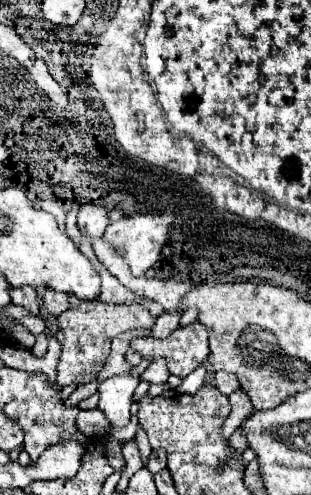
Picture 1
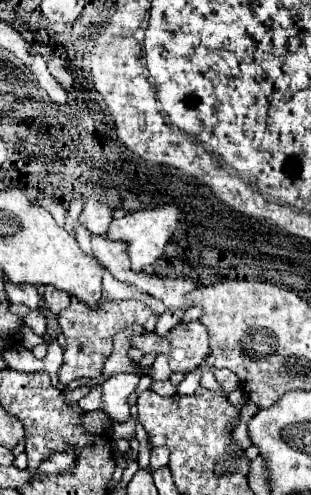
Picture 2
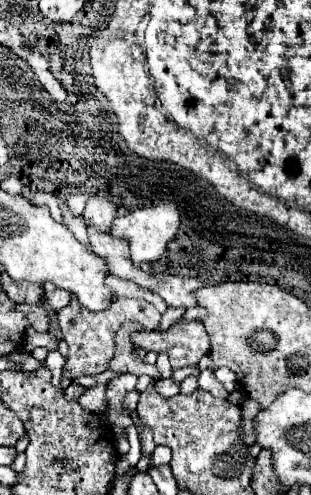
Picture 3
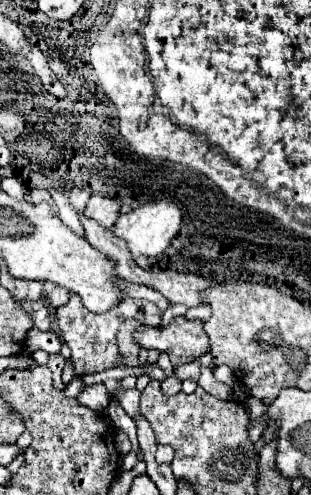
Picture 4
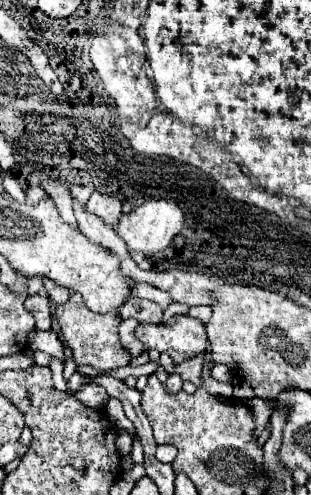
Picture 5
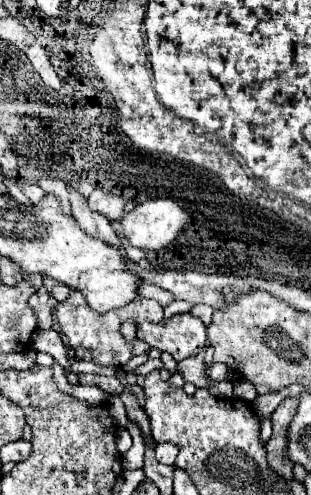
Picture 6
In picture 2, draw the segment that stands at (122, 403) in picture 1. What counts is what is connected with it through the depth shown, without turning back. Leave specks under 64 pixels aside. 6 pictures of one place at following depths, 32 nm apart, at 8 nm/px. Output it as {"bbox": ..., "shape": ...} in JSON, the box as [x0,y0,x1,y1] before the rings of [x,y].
{"bbox":[102,374,140,422],"shape":[[[116,374],[102,384],[102,410],[108,414],[108,418],[116,422],[124,422],[130,418],[130,406],[126,400],[136,390],[138,380],[140,378],[136,374]]]}

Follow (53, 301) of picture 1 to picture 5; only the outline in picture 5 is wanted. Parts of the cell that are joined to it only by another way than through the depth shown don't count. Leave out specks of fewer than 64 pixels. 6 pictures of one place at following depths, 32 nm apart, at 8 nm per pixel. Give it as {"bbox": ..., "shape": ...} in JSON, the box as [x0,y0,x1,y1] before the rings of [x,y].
{"bbox":[44,278,70,304],"shape":[[[44,278],[44,288],[46,288],[48,296],[50,296],[56,304],[64,304],[64,300],[68,300],[68,296],[70,296],[70,290],[68,290],[68,288],[58,286],[58,284],[54,284],[54,282],[48,280],[48,278]]]}

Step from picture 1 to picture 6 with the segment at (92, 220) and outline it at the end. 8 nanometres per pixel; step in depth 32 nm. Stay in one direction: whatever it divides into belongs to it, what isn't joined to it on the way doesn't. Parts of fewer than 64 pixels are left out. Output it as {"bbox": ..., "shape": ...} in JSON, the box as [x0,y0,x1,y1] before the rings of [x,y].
{"bbox":[90,190,124,220],"shape":[[[94,190],[90,194],[90,208],[104,212],[110,220],[120,220],[124,216],[124,198],[108,194],[108,192]]]}

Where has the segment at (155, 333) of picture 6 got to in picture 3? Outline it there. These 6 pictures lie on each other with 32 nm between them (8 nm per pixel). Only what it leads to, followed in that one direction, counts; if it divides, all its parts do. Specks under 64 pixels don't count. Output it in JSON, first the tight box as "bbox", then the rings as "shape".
{"bbox":[132,322,208,370],"shape":[[[186,322],[170,326],[166,332],[158,330],[140,330],[132,334],[132,342],[146,352],[166,352],[170,356],[172,370],[198,364],[204,354],[208,354],[208,334],[202,322]]]}

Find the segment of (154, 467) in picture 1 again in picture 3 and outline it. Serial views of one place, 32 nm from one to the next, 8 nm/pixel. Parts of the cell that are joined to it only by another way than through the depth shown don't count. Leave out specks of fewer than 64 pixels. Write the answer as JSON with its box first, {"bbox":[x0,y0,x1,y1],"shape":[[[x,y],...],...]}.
{"bbox":[152,446,172,464],"shape":[[[156,446],[152,460],[154,464],[168,464],[172,460],[172,450],[168,446]]]}

